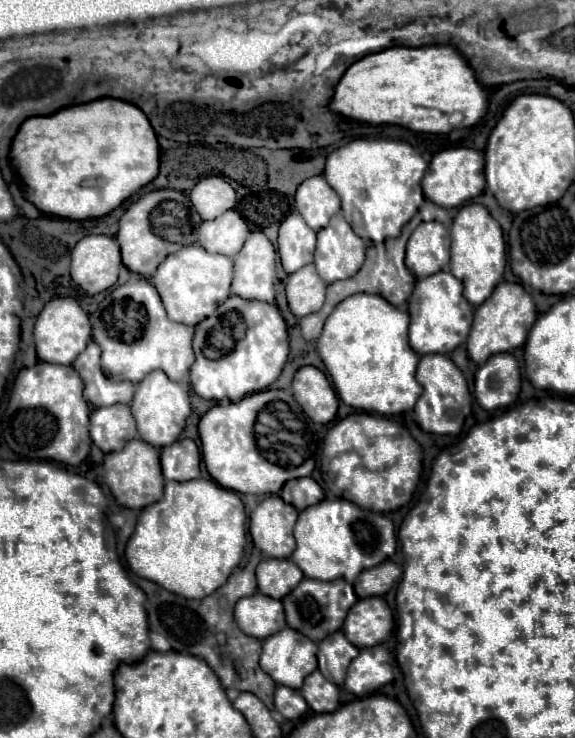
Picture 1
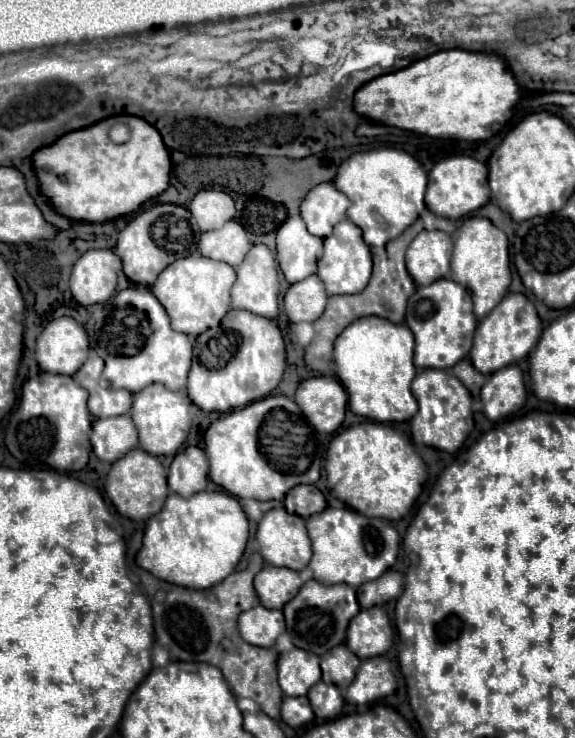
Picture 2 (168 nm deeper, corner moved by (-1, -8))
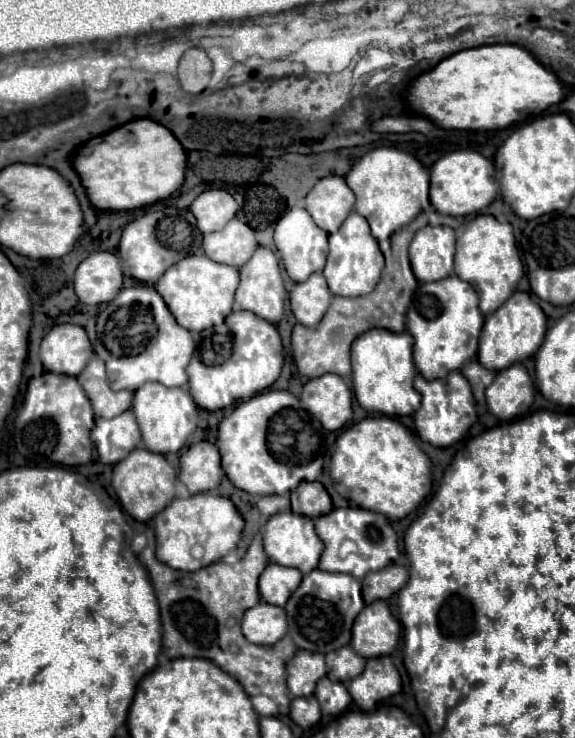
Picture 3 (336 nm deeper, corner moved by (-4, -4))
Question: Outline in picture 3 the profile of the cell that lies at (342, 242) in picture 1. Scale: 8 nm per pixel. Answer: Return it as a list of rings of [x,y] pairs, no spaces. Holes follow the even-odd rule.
[[[354,204],[351,214],[345,218],[341,228],[328,234],[329,254],[323,269],[323,276],[329,284],[329,290],[337,296],[363,296],[369,294],[381,278],[383,254],[377,240],[369,232],[369,224],[363,216],[355,212]],[[347,240],[347,242],[345,242]]]

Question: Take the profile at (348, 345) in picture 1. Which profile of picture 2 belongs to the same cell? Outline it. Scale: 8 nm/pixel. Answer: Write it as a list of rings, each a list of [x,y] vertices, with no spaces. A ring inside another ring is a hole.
[[[378,316],[354,320],[334,342],[336,374],[348,392],[350,410],[376,422],[406,422],[416,414],[410,384],[416,376],[412,362],[412,332],[406,324],[392,324]]]

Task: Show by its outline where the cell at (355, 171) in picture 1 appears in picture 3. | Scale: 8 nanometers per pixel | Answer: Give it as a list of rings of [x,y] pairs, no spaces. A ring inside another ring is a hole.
[[[381,146],[369,150],[369,152],[349,170],[349,174],[345,176],[345,180],[347,180],[347,186],[355,192],[355,198],[357,198],[357,202],[355,202],[355,212],[359,212],[359,214],[369,222],[371,234],[377,238],[384,258],[392,257],[391,236],[395,232],[412,223],[413,221],[411,220],[413,220],[417,214],[420,215],[424,211],[425,214],[427,212],[432,213],[433,210],[436,211],[429,200],[429,170],[421,164],[415,156],[411,156],[411,154],[407,154],[407,152],[399,150],[399,148]],[[385,238],[388,238],[390,241],[389,249],[384,246]]]

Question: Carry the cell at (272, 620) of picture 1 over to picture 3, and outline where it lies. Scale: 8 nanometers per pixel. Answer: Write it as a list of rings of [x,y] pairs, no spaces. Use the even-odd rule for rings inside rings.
[[[259,602],[243,616],[243,636],[253,644],[275,644],[287,632],[287,614],[283,608]]]

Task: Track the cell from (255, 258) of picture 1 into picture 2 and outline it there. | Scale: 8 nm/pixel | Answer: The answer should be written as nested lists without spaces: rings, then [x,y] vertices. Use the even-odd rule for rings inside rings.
[[[264,244],[252,246],[240,268],[236,268],[238,280],[232,286],[232,308],[248,310],[256,316],[264,316],[274,320],[278,316],[278,268],[276,268],[276,254],[266,248]]]

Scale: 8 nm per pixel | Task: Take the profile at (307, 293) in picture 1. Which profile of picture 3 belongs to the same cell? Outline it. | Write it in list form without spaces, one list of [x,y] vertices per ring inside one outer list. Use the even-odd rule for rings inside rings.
[[[321,272],[311,274],[305,282],[295,284],[289,296],[291,312],[303,326],[317,326],[323,314],[329,308],[333,294],[327,288],[327,282]]]

